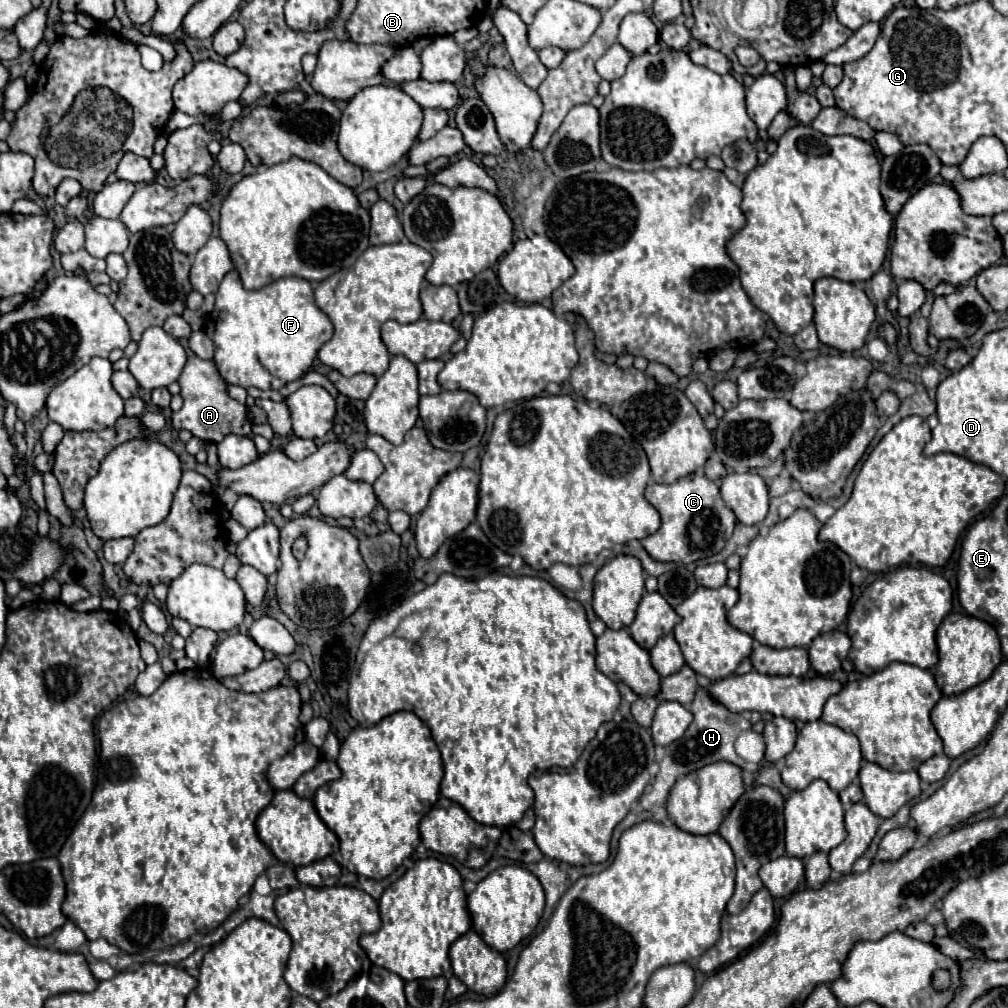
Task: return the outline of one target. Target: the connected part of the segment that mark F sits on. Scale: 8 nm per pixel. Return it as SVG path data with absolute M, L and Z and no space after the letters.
M230 270L218 292L216 292L216 310L210 314L208 330L214 342L214 362L218 366L220 376L228 384L236 384L242 388L260 388L260 390L280 390L286 382L302 378L316 358L320 346L328 342L334 334L334 326L330 318L314 304L314 292L308 280L290 276L270 282L260 290L246 290L240 282L236 270Z

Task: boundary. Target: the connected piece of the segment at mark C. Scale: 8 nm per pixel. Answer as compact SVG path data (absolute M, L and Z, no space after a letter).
M694 472L676 480L672 484L650 482L644 492L646 500L660 512L662 526L642 540L642 546L658 562L696 562L698 558L708 558L718 554L726 540L732 536L736 526L734 512L724 504L718 486L704 476L704 472Z

